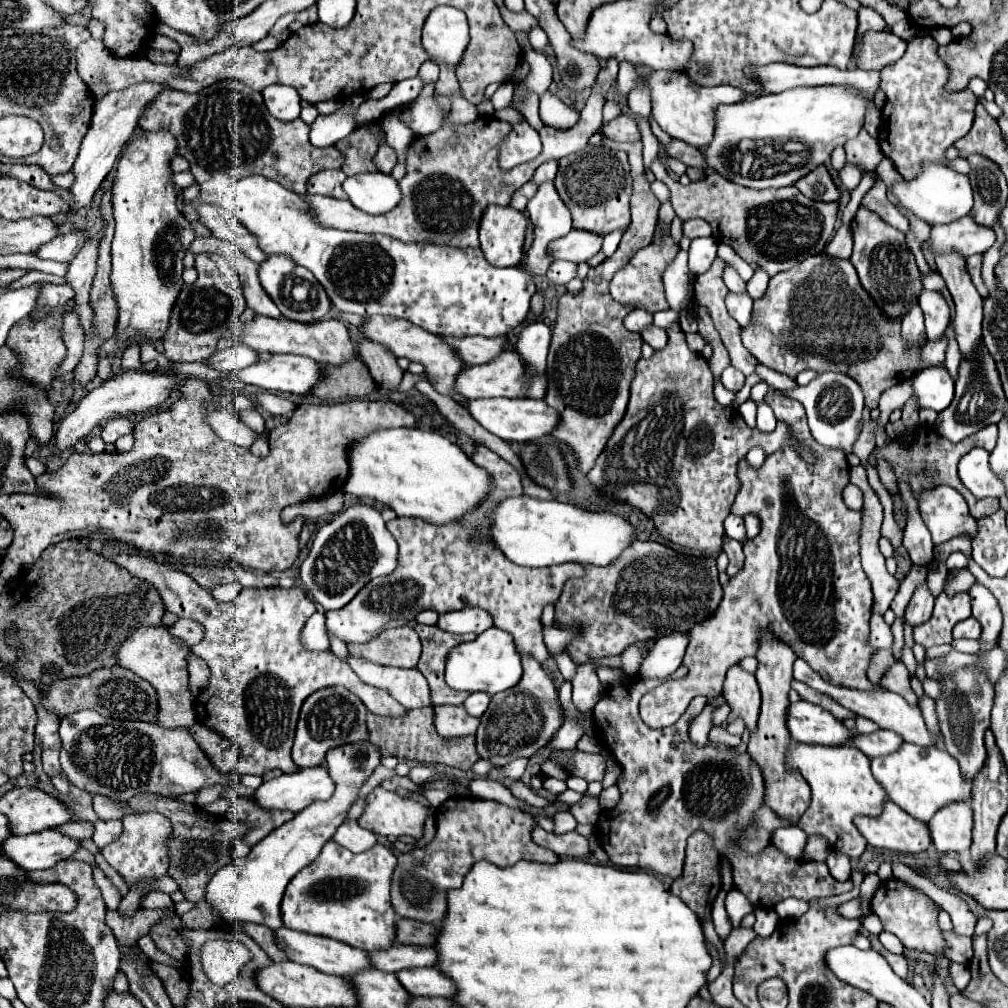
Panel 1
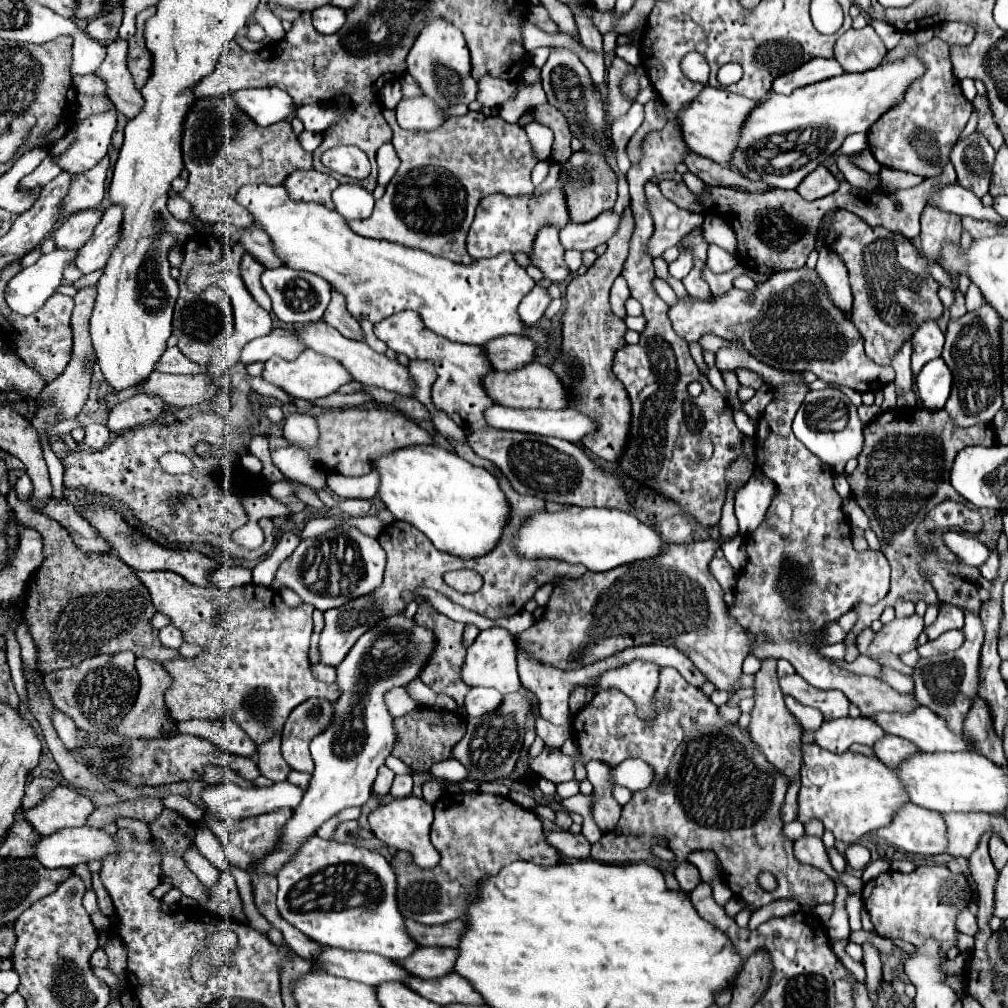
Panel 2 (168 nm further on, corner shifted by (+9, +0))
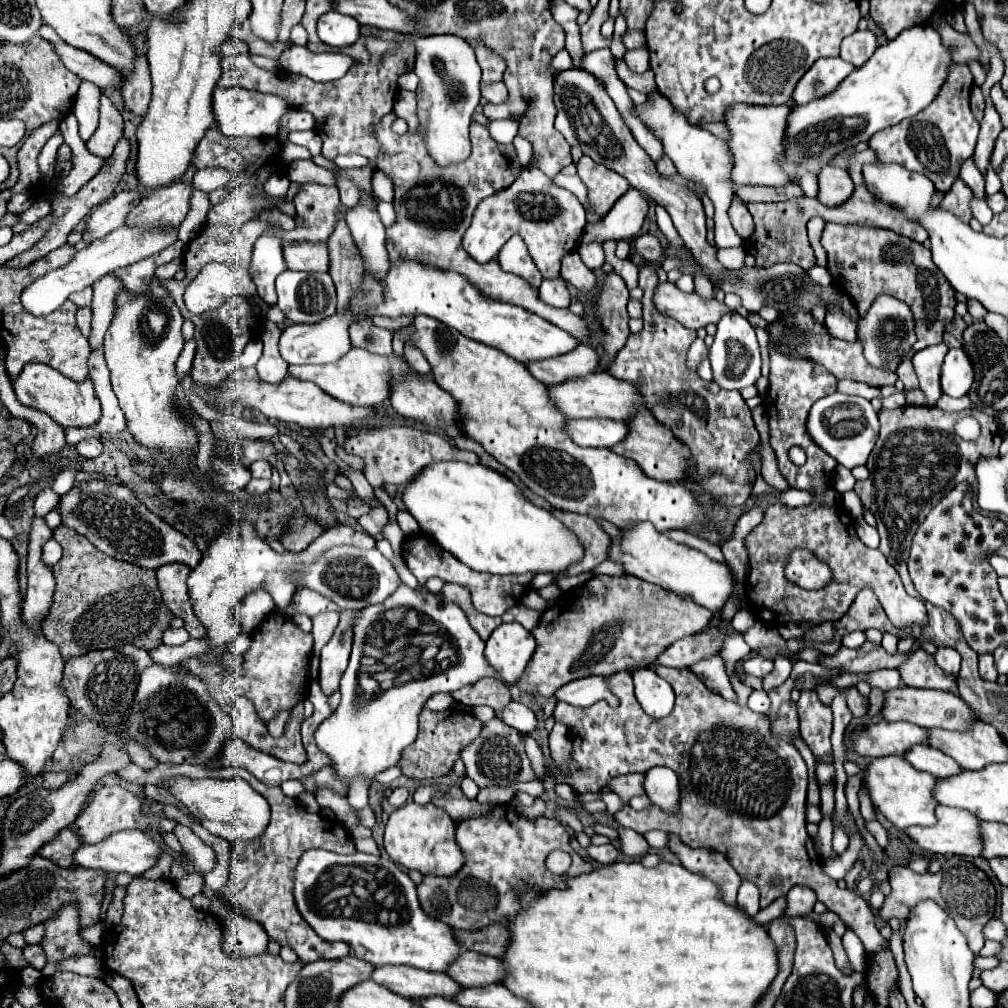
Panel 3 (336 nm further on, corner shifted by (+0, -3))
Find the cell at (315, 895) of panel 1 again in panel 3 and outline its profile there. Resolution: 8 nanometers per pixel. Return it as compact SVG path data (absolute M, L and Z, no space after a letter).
M310 849L302 855L296 867L294 897L300 915L308 925L326 941L344 941L350 947L350 955L366 959L372 965L408 965L424 971L448 971L448 967L460 957L462 947L456 941L454 929L446 923L430 917L420 907L416 885L394 861L380 859L366 853L338 855L324 849Z

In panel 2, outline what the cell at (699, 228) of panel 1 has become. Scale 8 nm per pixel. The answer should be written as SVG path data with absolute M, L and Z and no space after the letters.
M649 182L645 186L645 192L647 192L647 204L651 210L651 216L655 220L655 234L649 240L647 254L655 258L655 256L661 256L667 248L679 246L687 234L701 228L703 216L677 208L671 200L667 200L659 192L655 182Z

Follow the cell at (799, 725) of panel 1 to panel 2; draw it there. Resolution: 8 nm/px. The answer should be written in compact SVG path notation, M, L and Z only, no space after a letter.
M839 718L825 720L821 728L813 734L813 742L825 750L843 754L851 744L859 742L865 746L873 746L885 732L871 718Z

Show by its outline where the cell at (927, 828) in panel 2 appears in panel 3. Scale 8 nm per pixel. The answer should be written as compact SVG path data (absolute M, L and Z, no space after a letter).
M944 807L936 809L938 823L932 827L908 827L906 835L922 849L938 855L958 855L958 857L980 857L982 855L982 833L980 833L980 819L970 811Z

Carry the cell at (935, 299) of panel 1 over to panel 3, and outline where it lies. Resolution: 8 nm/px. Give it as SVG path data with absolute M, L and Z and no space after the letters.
M940 343L940 345L926 347L926 349L918 351L912 357L912 365L914 365L916 377L920 381L920 387L922 387L924 395L926 395L930 407L936 405L936 401L942 395L942 389L940 389L940 367L942 367L942 361L944 361L946 353L948 353L948 347L944 343Z

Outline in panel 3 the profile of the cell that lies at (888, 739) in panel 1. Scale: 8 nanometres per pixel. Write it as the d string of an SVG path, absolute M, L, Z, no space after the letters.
M914 745L906 755L906 761L910 761L916 769L920 771L928 771L932 775L936 775L938 779L946 779L952 775L960 775L962 767L952 761L948 755L944 755L942 751L934 749L934 747L924 747L924 745Z

